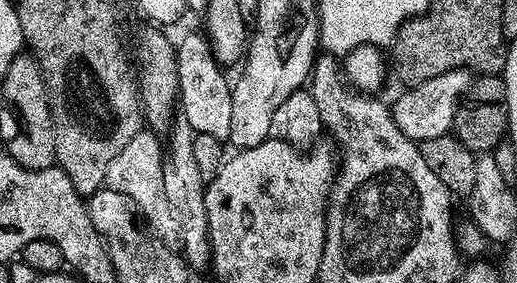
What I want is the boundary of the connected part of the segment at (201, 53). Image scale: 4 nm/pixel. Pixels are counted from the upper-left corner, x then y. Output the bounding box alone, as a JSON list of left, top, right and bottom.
[175,32,232,139]

